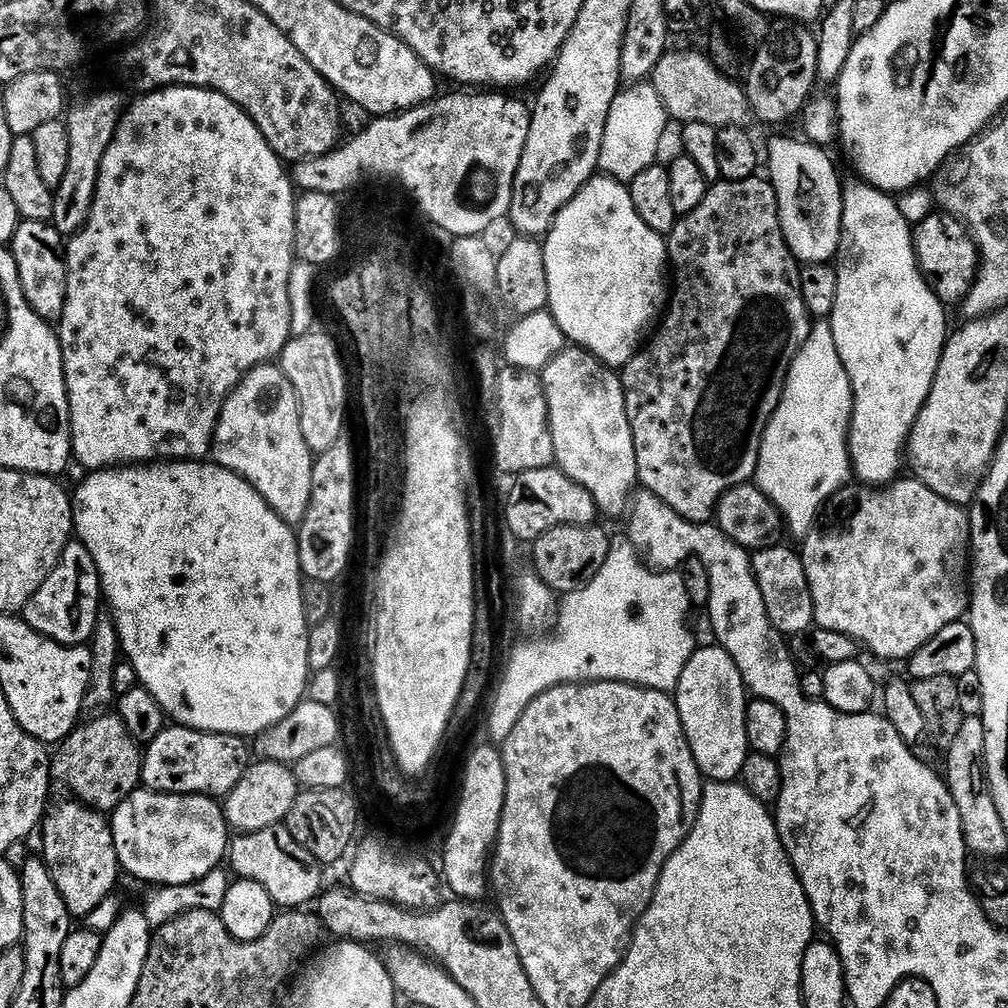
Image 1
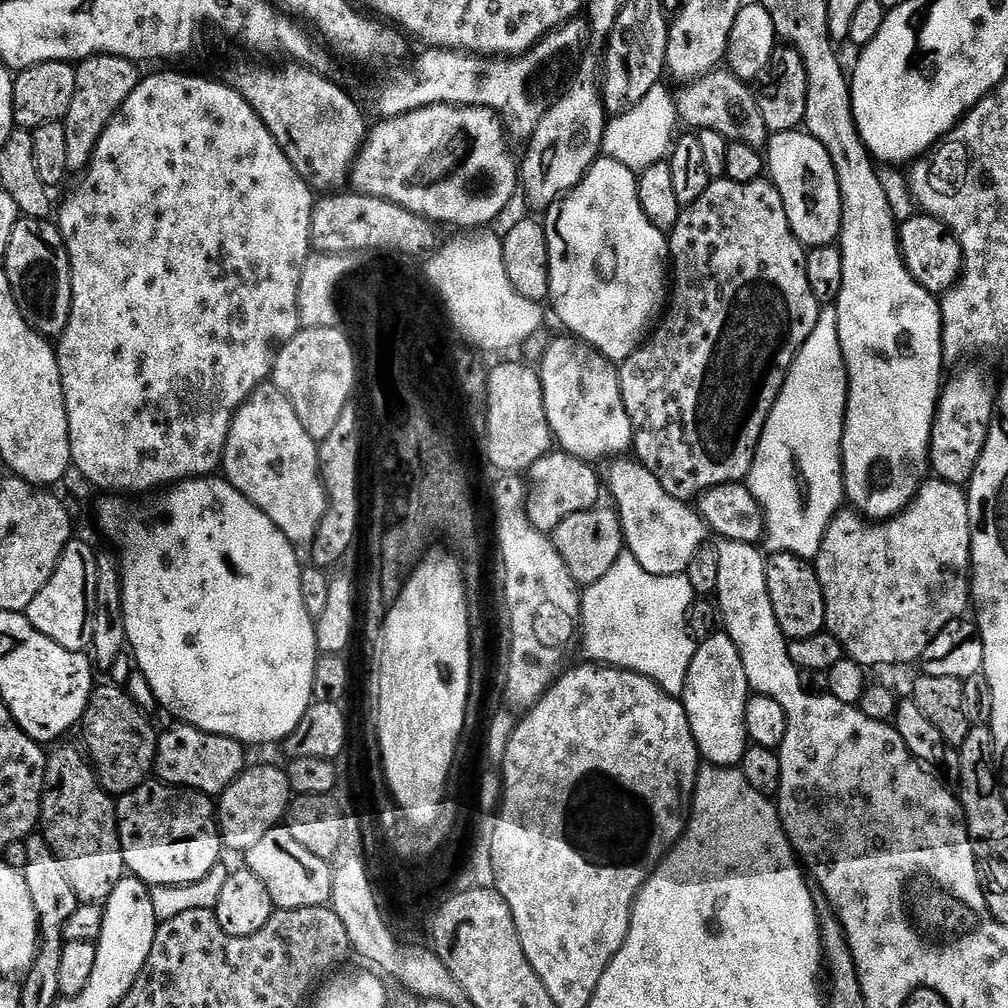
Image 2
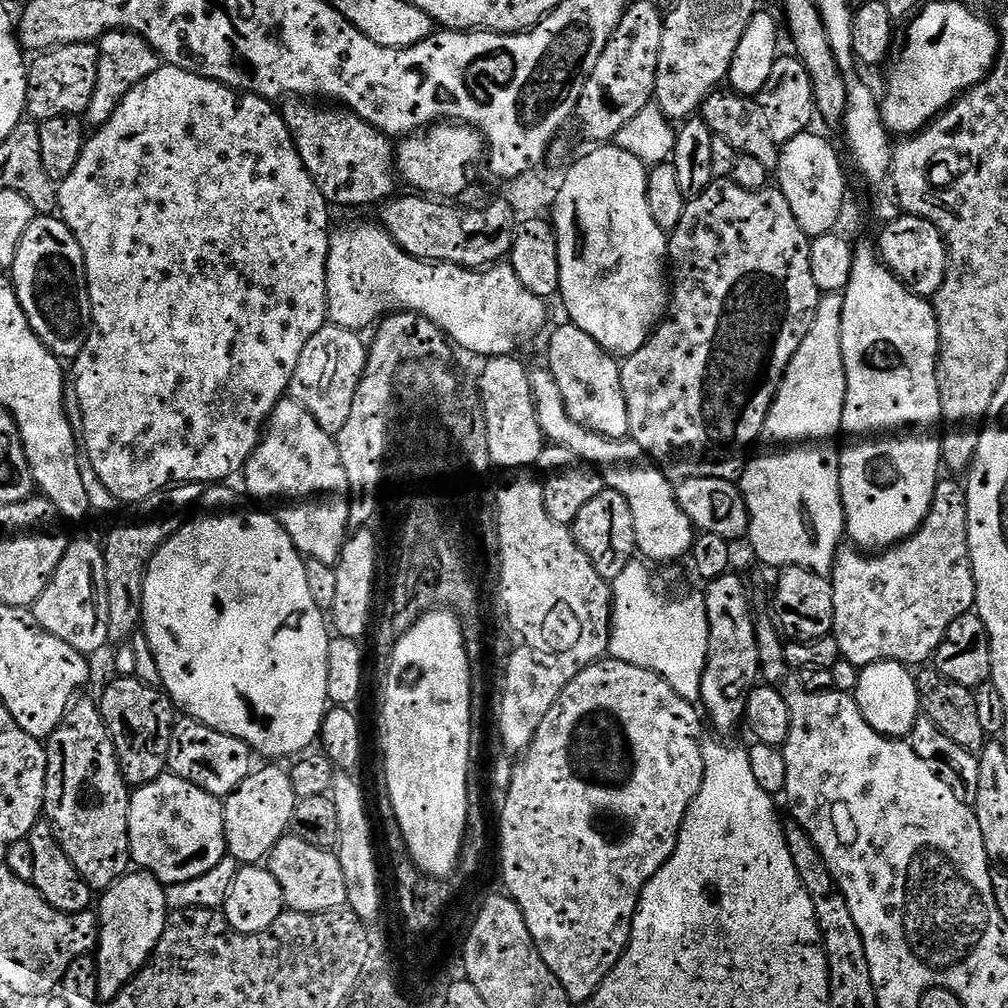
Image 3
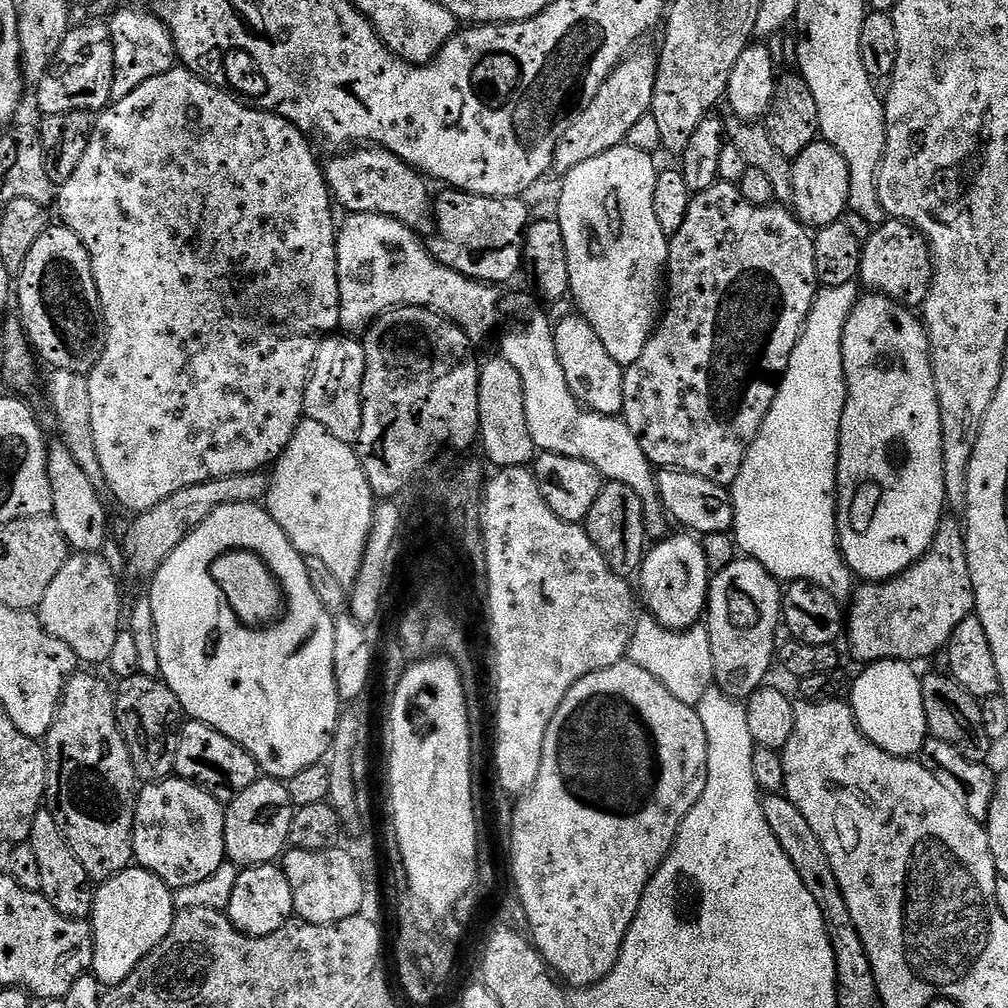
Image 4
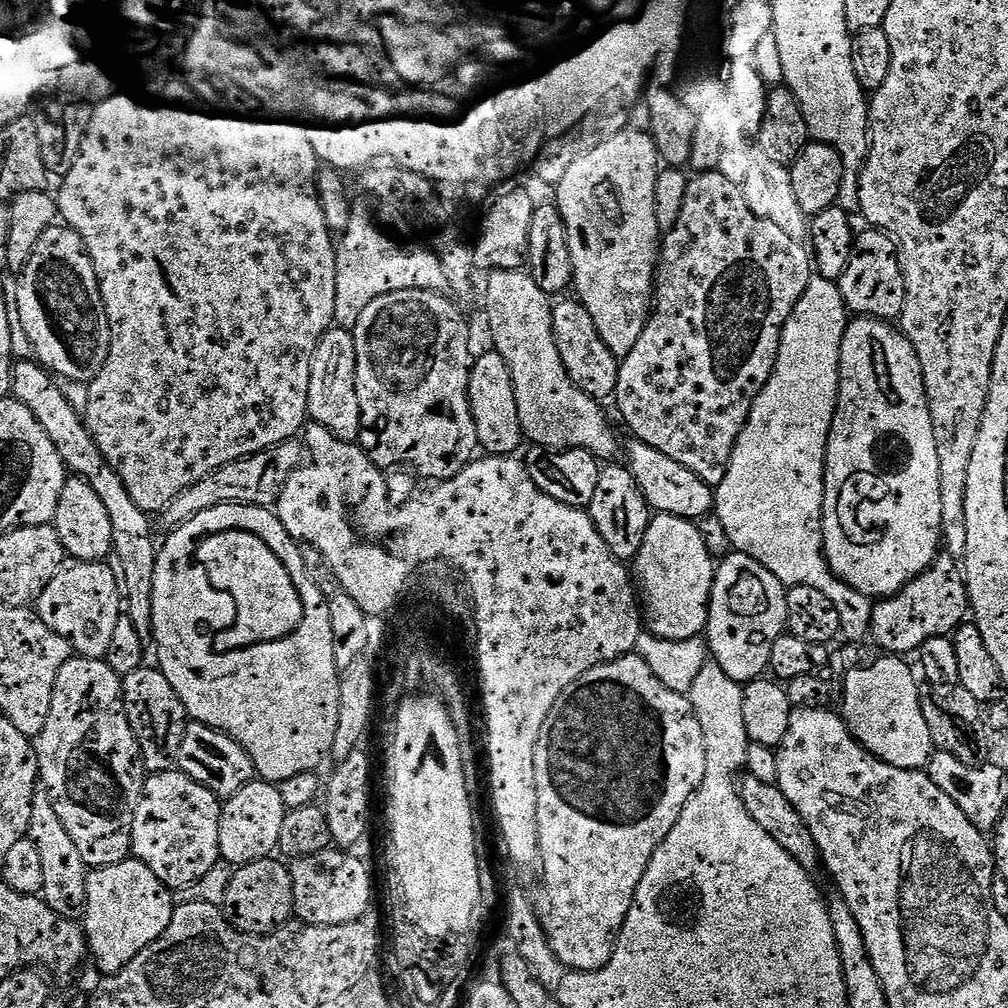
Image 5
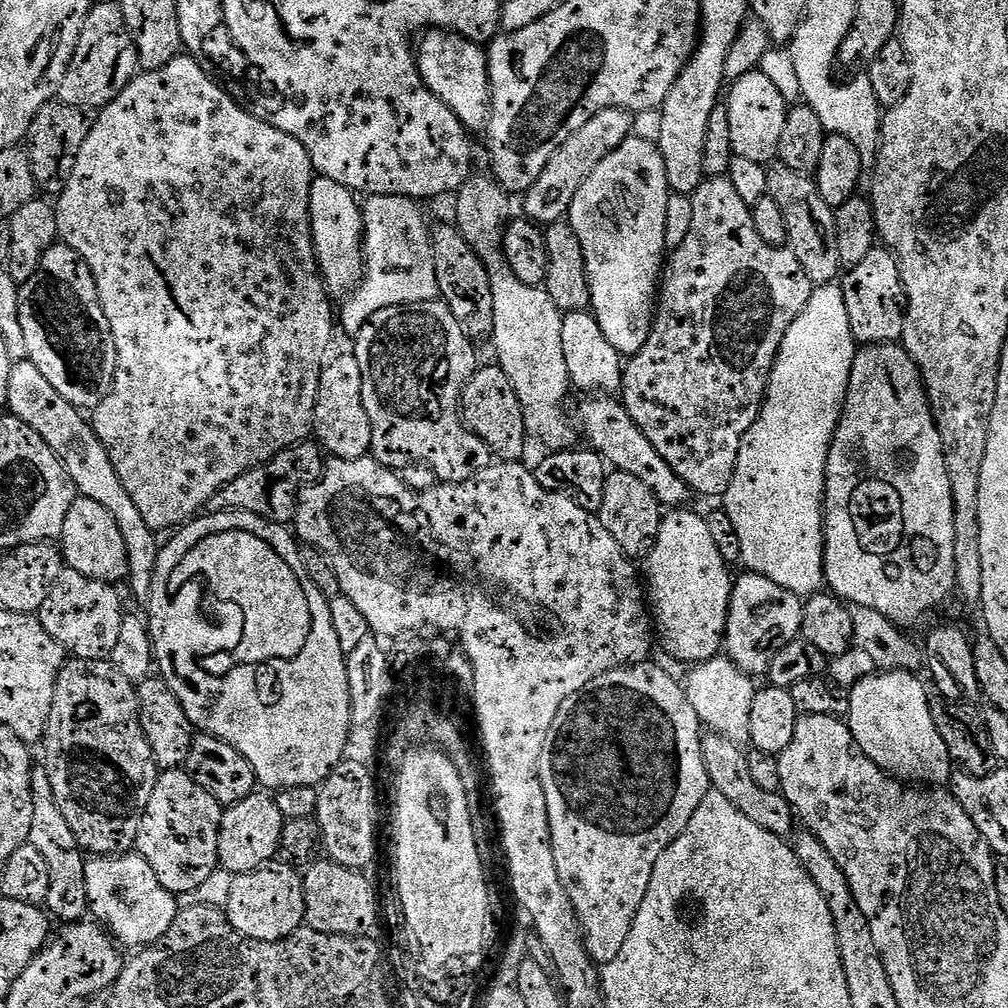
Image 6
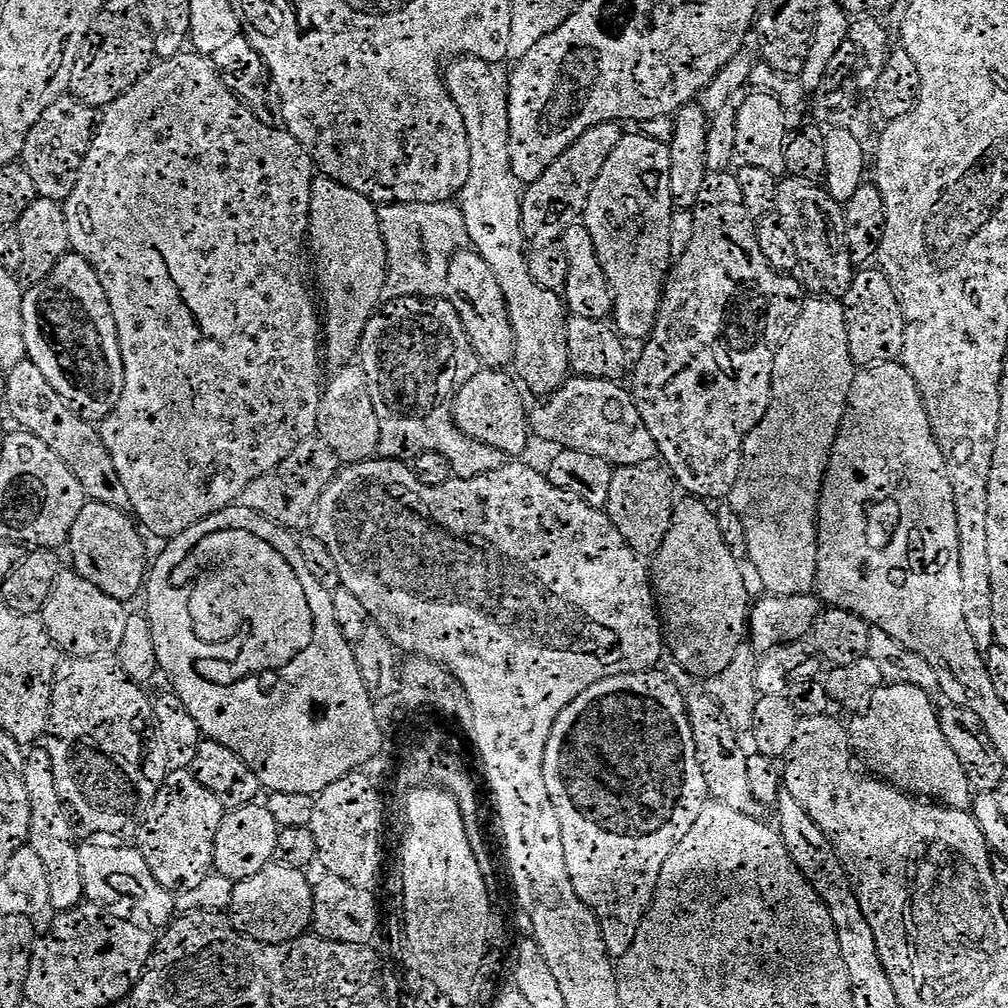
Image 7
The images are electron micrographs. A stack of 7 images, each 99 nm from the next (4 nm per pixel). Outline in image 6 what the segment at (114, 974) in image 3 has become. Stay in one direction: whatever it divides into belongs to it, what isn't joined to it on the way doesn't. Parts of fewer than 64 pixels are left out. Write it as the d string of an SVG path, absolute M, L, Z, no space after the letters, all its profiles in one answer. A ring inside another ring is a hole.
M138 854L92 858L85 863L84 873L91 915L121 945L129 944L132 950L139 950L157 944L170 930L178 911L177 897L158 882L146 858Z

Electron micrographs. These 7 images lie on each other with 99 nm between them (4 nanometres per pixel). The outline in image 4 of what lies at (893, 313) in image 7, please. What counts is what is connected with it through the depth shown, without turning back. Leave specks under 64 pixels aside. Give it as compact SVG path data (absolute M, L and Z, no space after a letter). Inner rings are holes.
M891 218L885 219L873 232L876 233L862 244L859 283L873 293L897 300L899 304L923 305L932 285L932 253L928 241L912 225Z

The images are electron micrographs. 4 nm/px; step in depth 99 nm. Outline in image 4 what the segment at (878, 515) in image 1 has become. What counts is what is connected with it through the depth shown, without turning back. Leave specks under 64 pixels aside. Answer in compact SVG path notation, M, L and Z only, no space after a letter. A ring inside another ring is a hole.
M956 520L940 521L930 550L901 576L883 582L864 582L855 589L846 612L846 640L863 662L906 660L917 662L947 645L958 622L973 615L976 595L968 565L965 529Z

